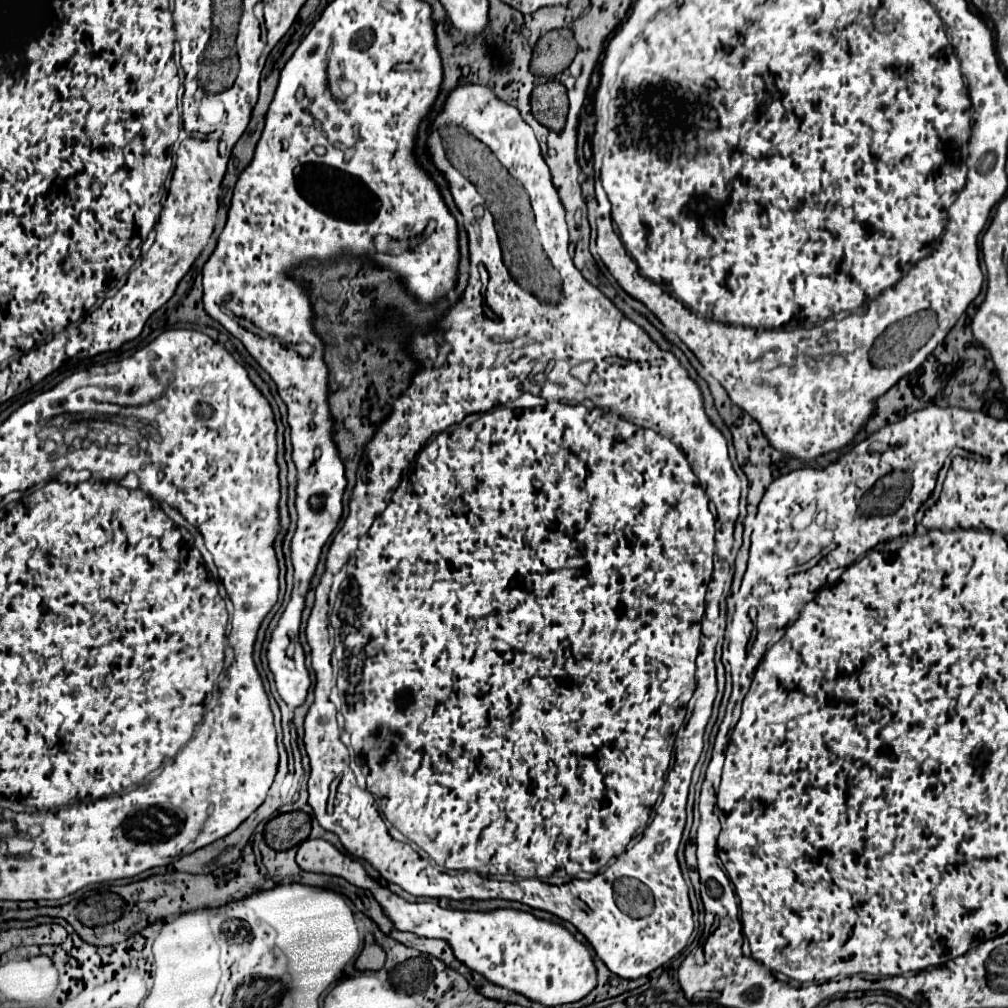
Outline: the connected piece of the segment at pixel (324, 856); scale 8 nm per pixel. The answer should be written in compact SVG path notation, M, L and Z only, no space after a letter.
M307 839L299 845L297 865L303 871L337 875L353 883L355 887L367 889L379 901L395 929L409 931L419 937L443 939L451 945L455 957L469 969L481 973L487 981L507 987L527 999L545 1007L575 1003L587 997L597 987L597 969L593 965L589 949L579 943L565 927L533 917L525 911L497 909L491 913L475 911L453 911L443 909L437 903L411 903L391 893L377 879L369 877L359 861L339 853L331 843L323 839Z

